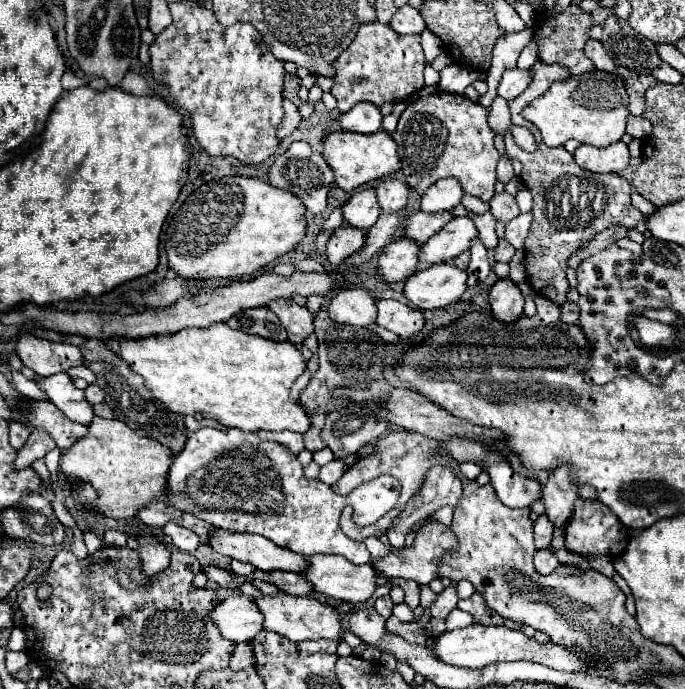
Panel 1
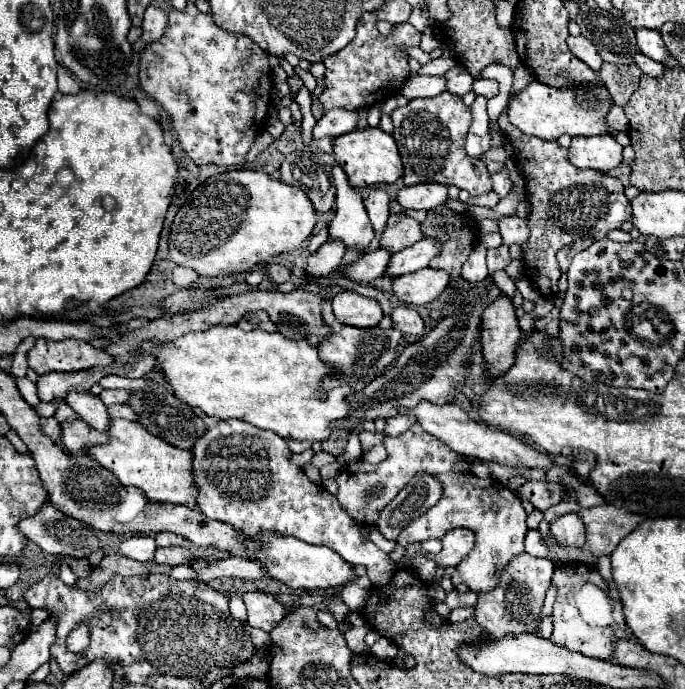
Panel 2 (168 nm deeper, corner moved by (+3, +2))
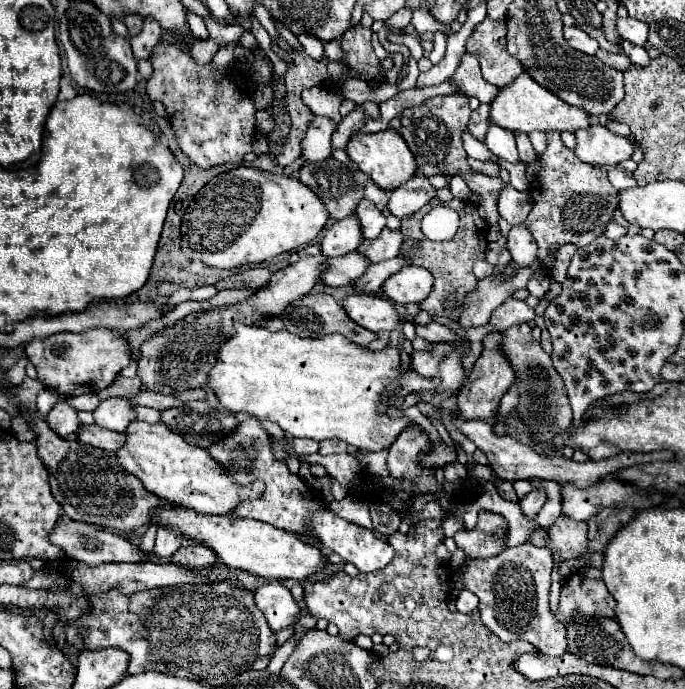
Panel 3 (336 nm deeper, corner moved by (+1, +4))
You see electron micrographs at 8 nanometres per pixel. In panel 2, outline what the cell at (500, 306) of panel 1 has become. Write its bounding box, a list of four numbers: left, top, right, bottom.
[480,295,522,377]

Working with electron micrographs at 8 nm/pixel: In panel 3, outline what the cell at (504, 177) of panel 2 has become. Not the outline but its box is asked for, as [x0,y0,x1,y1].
[498,185,530,227]

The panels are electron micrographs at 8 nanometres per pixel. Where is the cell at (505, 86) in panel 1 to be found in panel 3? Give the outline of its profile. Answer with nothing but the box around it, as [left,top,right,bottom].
[450,55,498,103]

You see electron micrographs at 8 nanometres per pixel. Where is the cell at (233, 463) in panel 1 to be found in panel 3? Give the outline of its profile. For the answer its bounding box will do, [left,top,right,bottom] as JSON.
[208,417,394,573]

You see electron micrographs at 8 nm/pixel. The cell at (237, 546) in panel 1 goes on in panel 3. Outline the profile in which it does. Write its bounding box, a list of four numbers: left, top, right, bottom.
[34,415,160,531]

